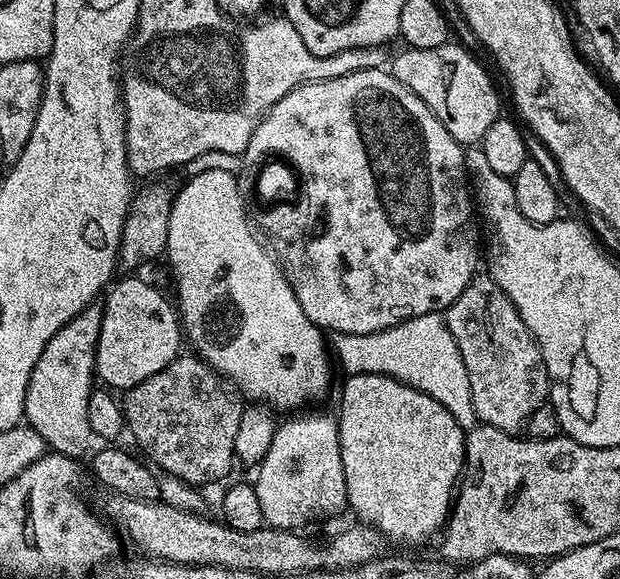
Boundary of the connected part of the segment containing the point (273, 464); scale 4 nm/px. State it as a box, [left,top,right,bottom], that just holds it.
[253,409,348,531]

